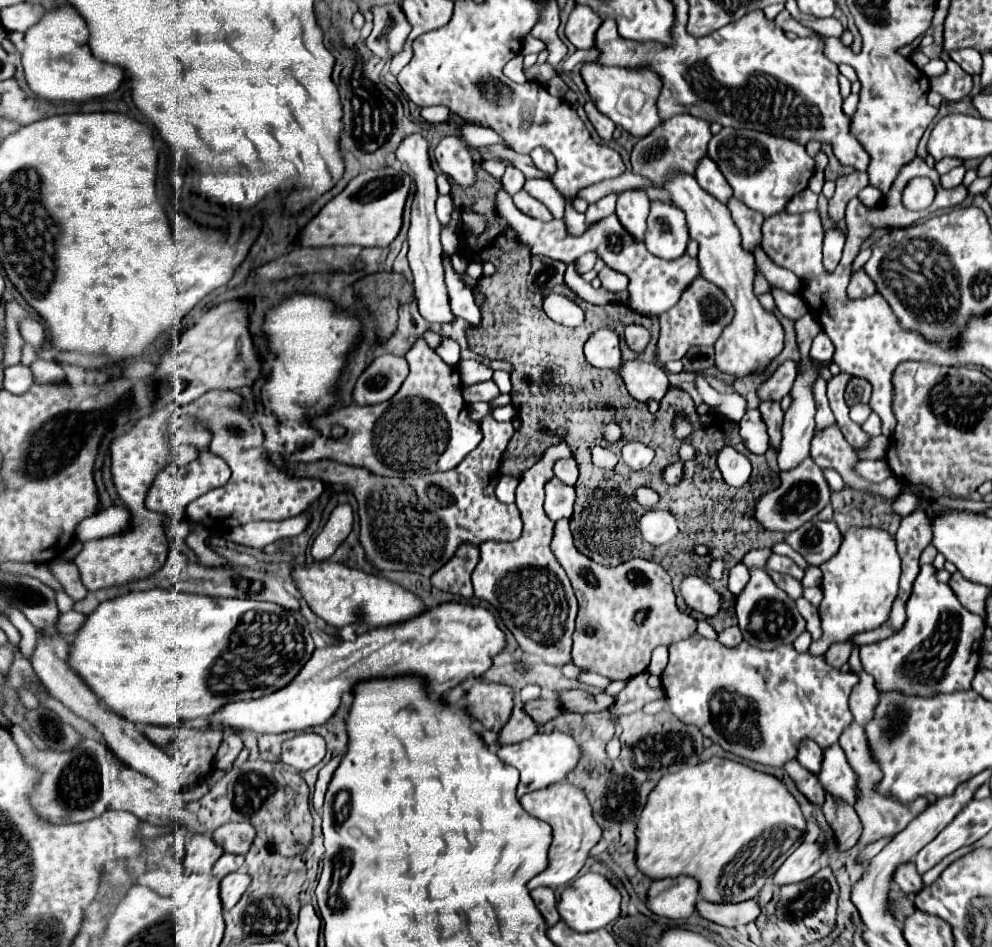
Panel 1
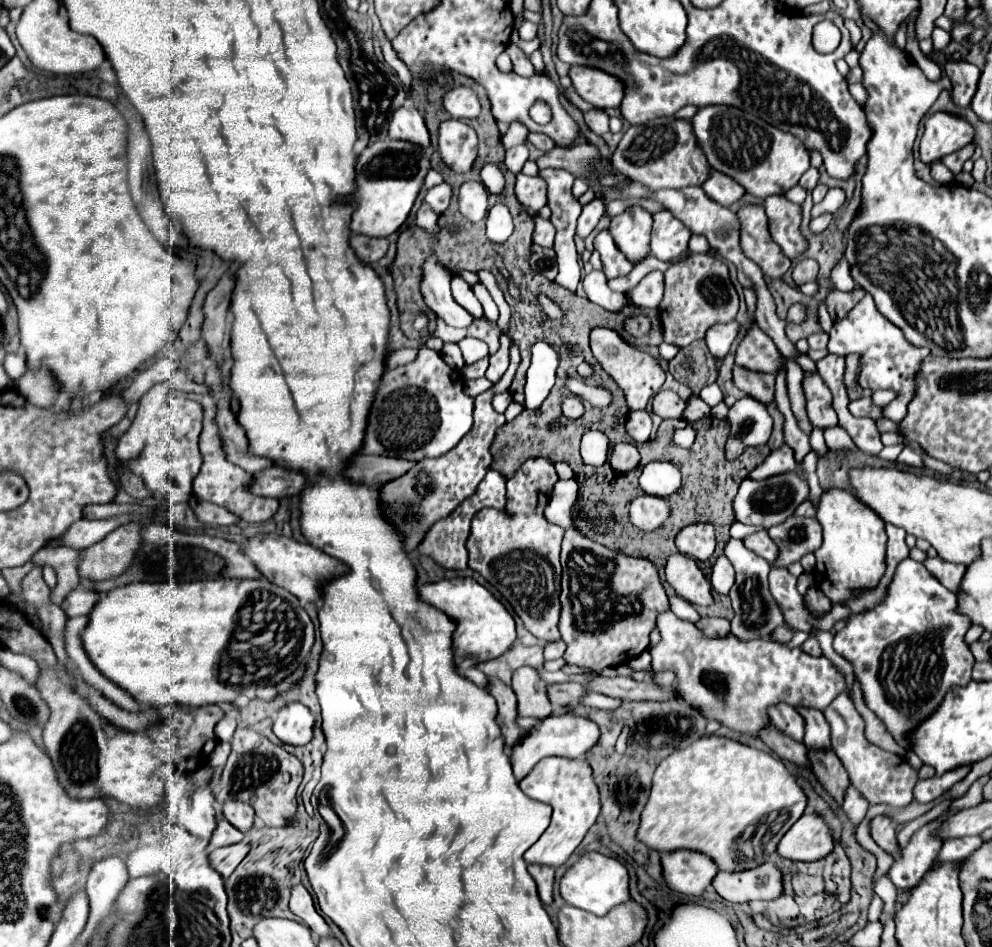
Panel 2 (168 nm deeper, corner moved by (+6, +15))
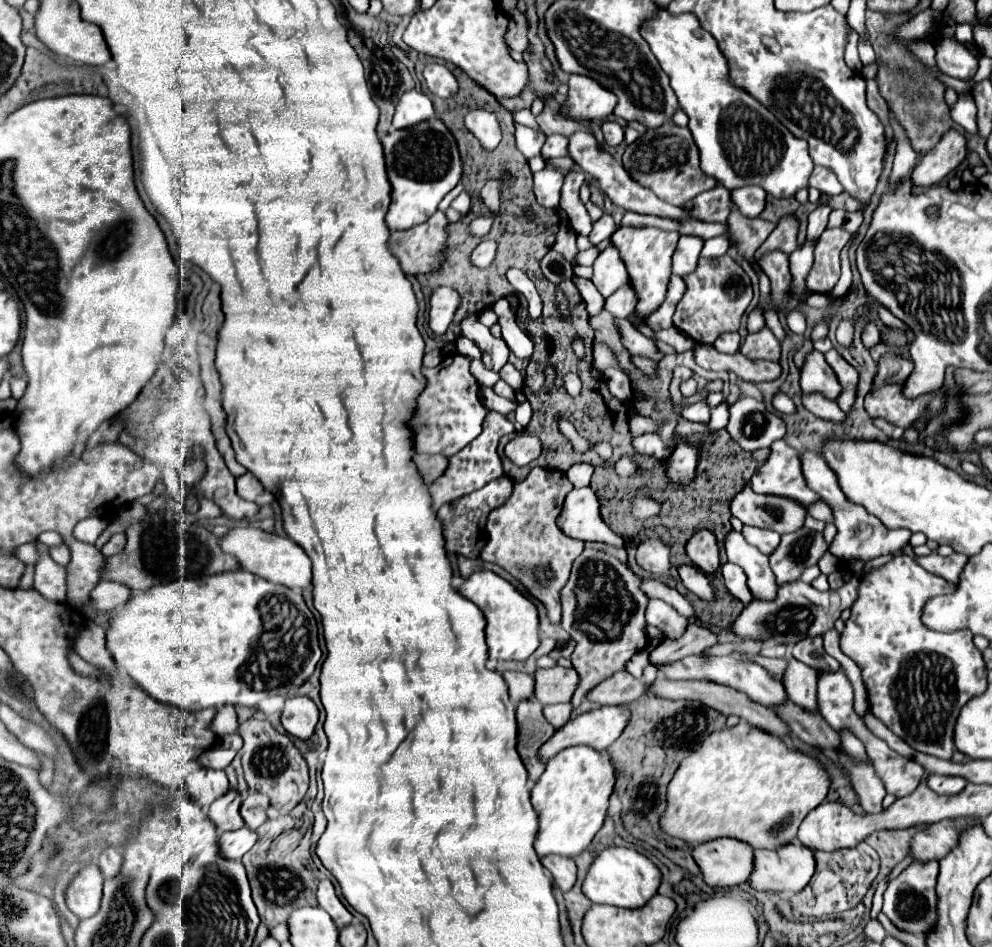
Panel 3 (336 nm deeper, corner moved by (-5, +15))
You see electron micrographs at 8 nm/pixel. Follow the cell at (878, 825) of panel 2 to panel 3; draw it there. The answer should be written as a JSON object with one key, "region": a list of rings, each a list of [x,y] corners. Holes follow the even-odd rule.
{"region":[[[839,752],[839,760],[841,764],[851,772],[851,780],[853,780],[853,788],[859,796],[859,804],[867,814],[877,814],[883,812],[883,798],[885,798],[885,788],[883,782],[877,778],[871,762],[867,764],[855,764],[851,762],[851,758],[845,752]]]}

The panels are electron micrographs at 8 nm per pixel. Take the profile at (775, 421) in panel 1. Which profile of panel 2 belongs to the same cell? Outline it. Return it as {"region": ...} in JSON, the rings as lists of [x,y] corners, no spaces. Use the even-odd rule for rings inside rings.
{"region":[[[734,364],[732,374],[734,374],[734,384],[748,396],[760,400],[762,404],[768,404],[774,400],[774,376],[772,374],[752,372],[738,364]]]}

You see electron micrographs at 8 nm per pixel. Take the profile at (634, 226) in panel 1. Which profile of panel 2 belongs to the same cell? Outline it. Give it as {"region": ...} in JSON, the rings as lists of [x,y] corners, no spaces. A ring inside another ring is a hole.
{"region":[[[628,208],[626,212],[612,218],[608,232],[612,234],[618,250],[638,264],[650,256],[650,232],[652,216],[644,208]]]}

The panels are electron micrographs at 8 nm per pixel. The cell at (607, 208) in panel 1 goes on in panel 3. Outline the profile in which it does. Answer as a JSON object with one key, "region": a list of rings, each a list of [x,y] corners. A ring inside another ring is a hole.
{"region":[[[603,214],[597,222],[593,222],[593,230],[591,230],[591,234],[589,234],[589,240],[591,240],[593,246],[597,246],[599,242],[607,240],[615,230],[617,230],[617,228],[615,228],[615,222],[613,222],[611,214]]]}

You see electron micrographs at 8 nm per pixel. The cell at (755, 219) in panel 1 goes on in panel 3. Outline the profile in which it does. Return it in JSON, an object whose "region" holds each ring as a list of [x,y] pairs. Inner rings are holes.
{"region":[[[767,252],[759,258],[757,262],[761,266],[761,270],[769,276],[771,280],[771,290],[773,290],[773,302],[775,302],[775,308],[779,308],[779,300],[783,298],[783,292],[787,290],[789,286],[789,254],[785,252]]]}

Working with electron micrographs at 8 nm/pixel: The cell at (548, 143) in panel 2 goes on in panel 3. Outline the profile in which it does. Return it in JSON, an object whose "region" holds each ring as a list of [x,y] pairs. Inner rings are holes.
{"region":[[[551,134],[547,136],[547,142],[541,150],[543,158],[559,158],[559,156],[569,156],[567,152],[567,138],[561,134]]]}

